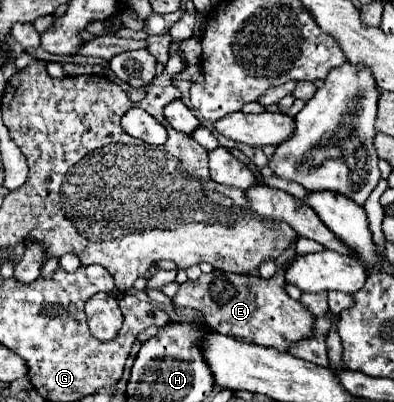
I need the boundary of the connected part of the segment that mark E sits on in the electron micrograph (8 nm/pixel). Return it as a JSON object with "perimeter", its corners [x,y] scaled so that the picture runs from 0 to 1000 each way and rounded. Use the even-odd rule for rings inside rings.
{"perimeter":[[[723,664],[688,694],[662,694],[657,684],[602,684],[541,669],[536,679],[515,679],[500,699],[459,704],[439,749],[449,764],[510,774],[520,803],[556,828],[728,873],[744,848],[774,843],[794,828],[794,784],[759,749],[744,749],[728,734],[718,674]]]}

